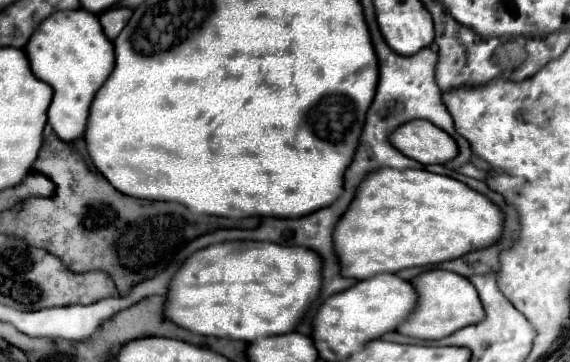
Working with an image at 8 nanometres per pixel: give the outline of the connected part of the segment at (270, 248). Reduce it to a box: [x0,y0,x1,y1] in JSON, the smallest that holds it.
[164,240,322,342]

